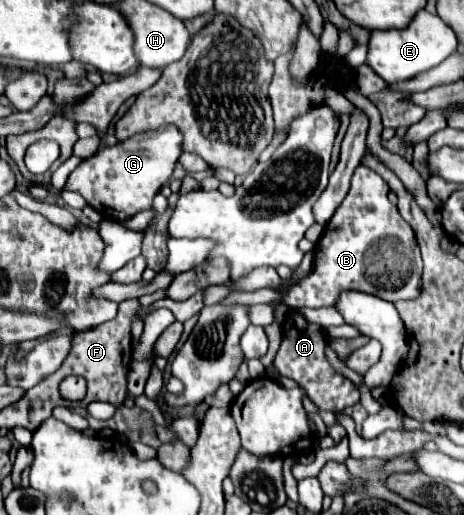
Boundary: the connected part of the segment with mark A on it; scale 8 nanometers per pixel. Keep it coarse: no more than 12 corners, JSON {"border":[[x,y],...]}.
{"border":[[291,309],[273,363],[319,409],[341,413],[359,389],[327,361],[325,331]]}

